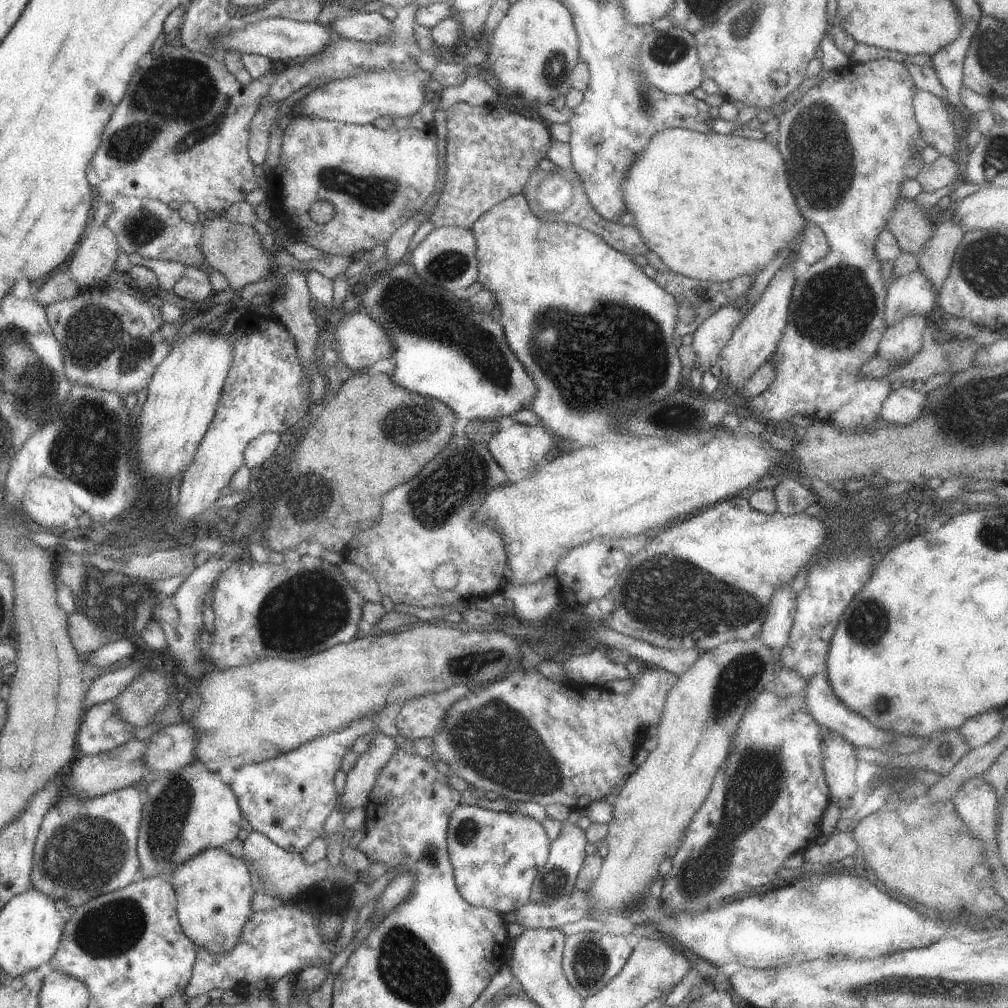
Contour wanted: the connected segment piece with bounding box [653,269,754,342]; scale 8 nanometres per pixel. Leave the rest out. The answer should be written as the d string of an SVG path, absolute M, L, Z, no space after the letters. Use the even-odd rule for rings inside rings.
M659 269L653 274L655 284L662 288L667 294L675 299L677 306L677 322L675 322L675 330L673 330L673 338L678 341L687 340L692 332L700 326L701 322L714 312L717 312L722 306L732 304L739 296L745 296L752 285L754 278L743 274L736 276L731 280L720 283L706 283L703 281L687 278L683 275L674 273L673 271L660 272Z

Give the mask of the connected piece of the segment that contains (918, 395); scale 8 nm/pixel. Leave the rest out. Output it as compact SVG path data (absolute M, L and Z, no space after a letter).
M902 386L889 391L880 408L880 422L889 424L905 424L919 418L919 410L925 402L923 392L915 392Z

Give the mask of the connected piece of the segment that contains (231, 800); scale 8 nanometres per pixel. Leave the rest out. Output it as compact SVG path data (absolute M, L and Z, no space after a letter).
M194 763L149 777L143 798L136 846L140 878L161 876L169 880L169 872L183 860L205 848L223 848L231 842L243 819L231 788L219 774L209 769L197 770Z

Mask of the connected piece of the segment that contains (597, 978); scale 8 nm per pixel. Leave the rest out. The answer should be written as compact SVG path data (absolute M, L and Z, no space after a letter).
M587 931L564 936L561 968L569 986L580 996L587 998L599 992L625 964L633 947L633 940L623 935Z

